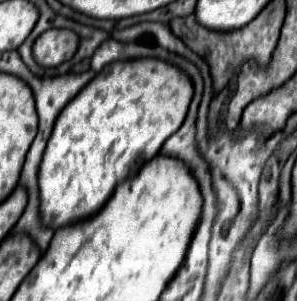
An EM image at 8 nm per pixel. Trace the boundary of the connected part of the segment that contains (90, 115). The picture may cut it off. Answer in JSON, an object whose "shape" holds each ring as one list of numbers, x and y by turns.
{"shape":[[159,58,107,64,63,108,55,122,39,168,41,222,59,228,99,212,115,186,137,170,137,158,153,158,163,142,179,130,191,96,191,78]]}

